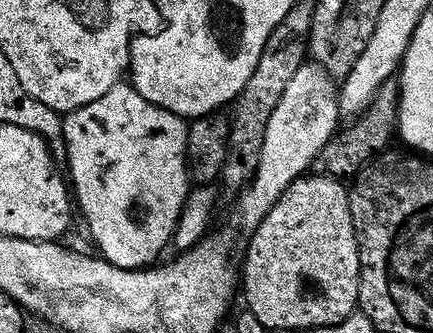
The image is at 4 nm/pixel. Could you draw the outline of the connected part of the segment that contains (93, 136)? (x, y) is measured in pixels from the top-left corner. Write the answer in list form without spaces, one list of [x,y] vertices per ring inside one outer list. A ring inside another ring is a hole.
[[[121,81],[106,91],[100,99],[96,99],[92,103],[84,105],[82,108],[76,108],[75,111],[67,113],[63,116],[63,138],[66,139],[67,153],[67,172],[69,180],[72,184],[72,193],[74,201],[76,201],[84,215],[84,219],[88,225],[90,235],[96,243],[97,252],[110,262],[113,266],[122,267],[123,269],[142,269],[151,266],[157,260],[156,256],[163,251],[164,248],[169,248],[172,240],[172,234],[176,229],[176,224],[179,221],[180,213],[183,211],[184,201],[187,199],[190,192],[190,170],[188,168],[188,127],[189,122],[178,114],[172,114],[168,110],[164,110],[160,106],[156,106],[152,102],[148,102],[136,91],[129,82]],[[136,201],[140,205],[144,205],[144,214],[140,217],[140,222],[136,222],[131,217]]]

